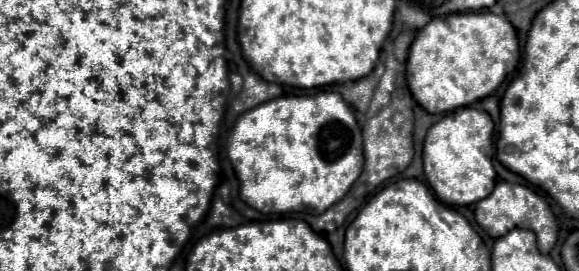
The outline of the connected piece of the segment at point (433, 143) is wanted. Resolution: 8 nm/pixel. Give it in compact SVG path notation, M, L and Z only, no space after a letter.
M472 106L446 114L436 122L424 140L424 174L426 182L448 206L468 206L486 198L496 185L497 174L492 166L494 154L494 122L488 112Z

